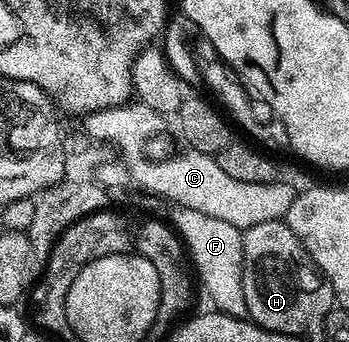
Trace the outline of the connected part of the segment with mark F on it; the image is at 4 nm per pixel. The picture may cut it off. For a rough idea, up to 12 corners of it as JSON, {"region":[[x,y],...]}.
{"region":[[169,209],[215,309],[246,316],[242,233],[200,210]]}

